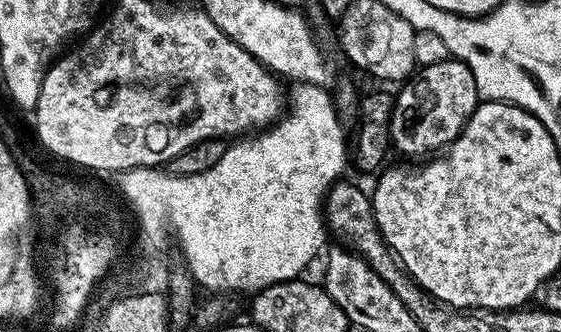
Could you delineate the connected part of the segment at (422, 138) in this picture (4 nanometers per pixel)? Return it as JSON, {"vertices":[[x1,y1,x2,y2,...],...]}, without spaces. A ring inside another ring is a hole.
{"vertices":[[449,57,446,61,437,61,435,65,420,67,405,86,407,95,402,91,395,92,388,131,392,134,395,150,397,147,406,155,427,156,447,148,462,133,466,121,470,121,474,109,481,102,478,85,474,85,474,73,470,73,461,59],[409,119,414,120,413,132,404,136,402,127,408,124]]}

